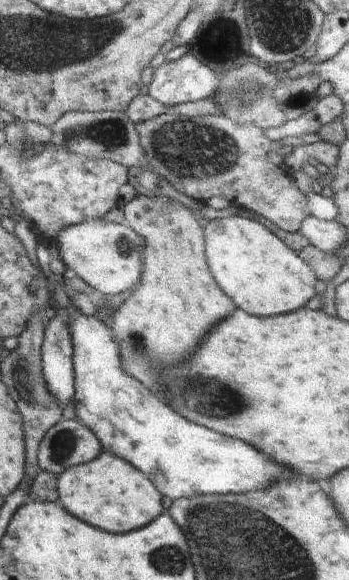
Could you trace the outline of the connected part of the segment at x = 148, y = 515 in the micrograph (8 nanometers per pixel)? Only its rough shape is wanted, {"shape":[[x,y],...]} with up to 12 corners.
{"shape":[[103,449],[58,475],[59,504],[124,534],[164,512],[162,495]]}

